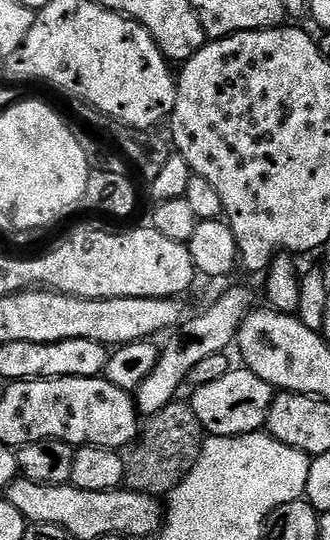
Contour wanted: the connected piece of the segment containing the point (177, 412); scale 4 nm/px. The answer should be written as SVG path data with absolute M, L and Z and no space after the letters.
M182 399L168 403L168 407L145 422L136 444L125 454L125 488L159 499L165 498L184 480L188 471L192 471L202 450L203 440L204 430L200 419L196 419L194 408Z

